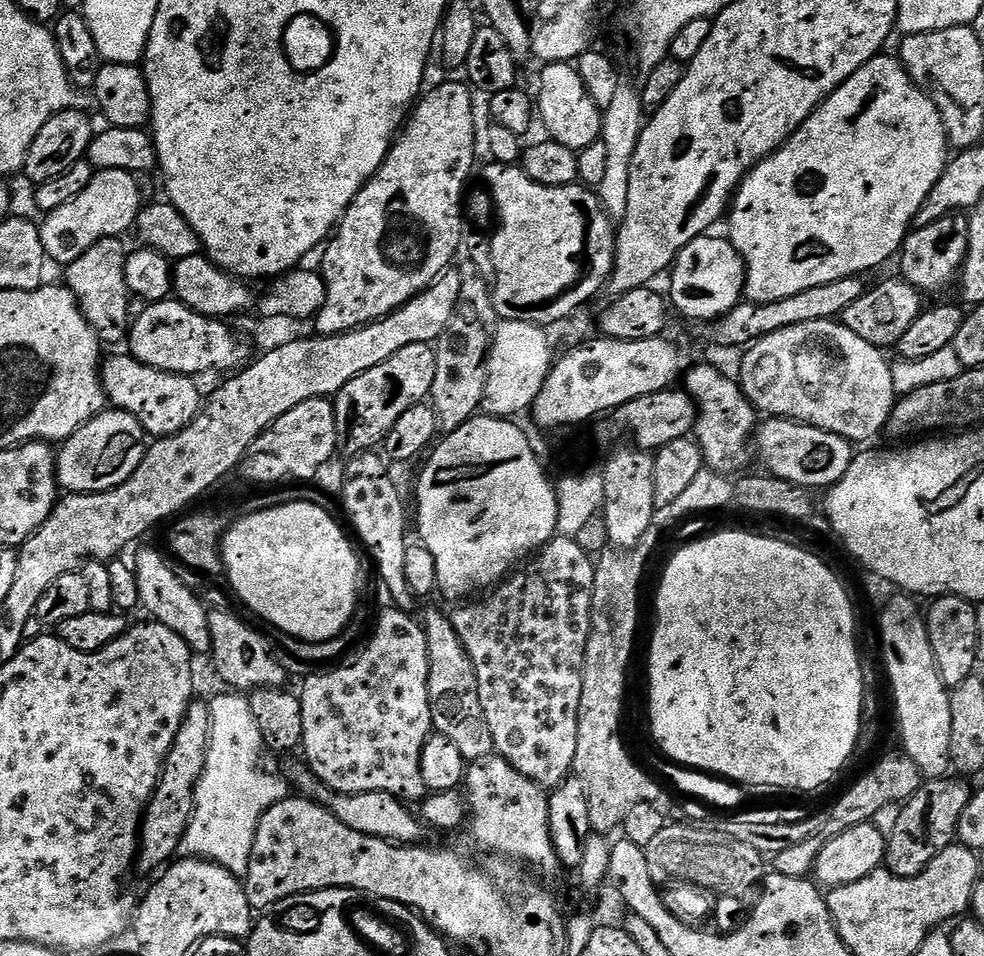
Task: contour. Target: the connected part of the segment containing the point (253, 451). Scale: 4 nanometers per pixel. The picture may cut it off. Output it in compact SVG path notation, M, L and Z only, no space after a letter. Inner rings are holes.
M313 396L312 399L294 406L282 418L278 418L263 434L248 448L248 454L240 461L239 475L244 475L249 480L249 485L277 484L283 480L317 479L320 468L324 468L332 460L332 455L337 455L338 426L336 425L336 406L331 399L323 396Z

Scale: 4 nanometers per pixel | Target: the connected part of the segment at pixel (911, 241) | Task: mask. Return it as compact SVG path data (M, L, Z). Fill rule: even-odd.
M943 216L921 228L913 227L898 253L899 275L907 284L913 284L921 293L944 292L957 283L960 269L968 253L968 216Z

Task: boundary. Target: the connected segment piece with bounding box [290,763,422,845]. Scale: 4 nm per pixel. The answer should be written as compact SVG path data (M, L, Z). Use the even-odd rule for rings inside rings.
M303 763L296 764L292 768L290 780L296 784L301 793L310 800L315 800L317 804L323 804L338 818L338 822L346 822L350 830L358 830L358 834L370 834L374 838L390 840L398 844L415 844L421 839L420 828L422 821L411 807L405 806L399 796L391 796L385 792L367 792L366 794L342 794L335 793L326 787L319 778L313 774L311 768ZM296 783L296 784L295 784ZM404 807L404 808L403 808Z

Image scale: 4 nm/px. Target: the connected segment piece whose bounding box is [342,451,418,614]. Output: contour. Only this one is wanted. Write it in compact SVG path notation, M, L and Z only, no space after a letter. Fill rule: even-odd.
M376 452L351 457L346 472L352 478L342 490L344 508L361 540L370 550L380 576L392 598L391 603L401 612L413 613L417 597L406 582L406 508L403 493L394 487L385 459Z

